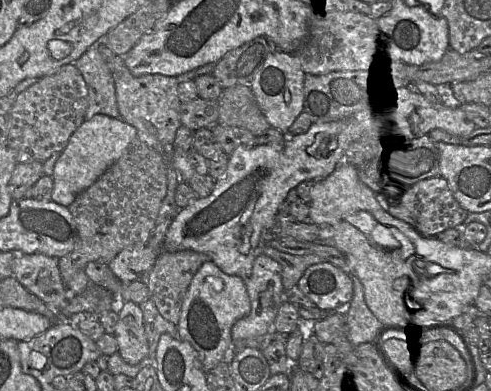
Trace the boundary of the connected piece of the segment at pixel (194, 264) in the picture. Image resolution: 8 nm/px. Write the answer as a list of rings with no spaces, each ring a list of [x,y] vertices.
[[[193,250],[163,251],[159,255],[154,267],[146,276],[145,282],[149,288],[151,300],[167,321],[178,324],[189,285],[196,272],[207,261],[210,261],[207,255]]]

